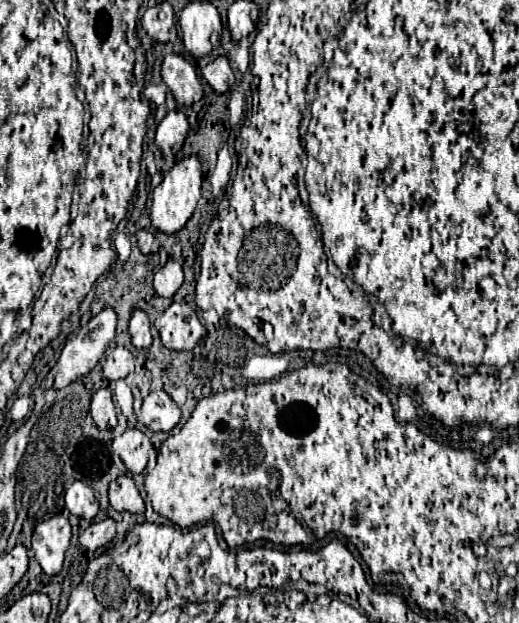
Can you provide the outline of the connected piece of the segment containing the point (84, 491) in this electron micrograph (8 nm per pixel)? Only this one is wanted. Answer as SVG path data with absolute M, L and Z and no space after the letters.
M72 482L64 492L64 500L66 500L66 508L70 510L70 514L78 518L92 520L98 514L96 494L84 482Z

